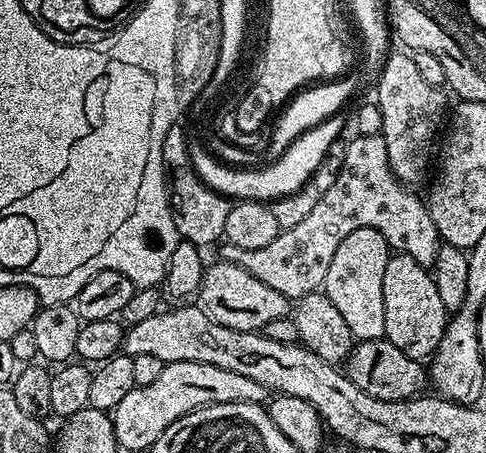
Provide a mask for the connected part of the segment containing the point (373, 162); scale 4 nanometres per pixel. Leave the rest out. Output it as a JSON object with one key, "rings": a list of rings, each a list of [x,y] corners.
{"rings":[[[353,136],[351,140],[346,144],[346,159],[342,163],[342,171],[338,171],[330,191],[322,195],[320,202],[310,210],[306,219],[302,219],[302,223],[289,229],[281,229],[278,239],[274,239],[267,247],[258,247],[258,251],[229,248],[226,253],[227,260],[239,263],[246,271],[250,271],[250,275],[254,275],[254,279],[262,279],[266,287],[274,287],[274,291],[286,295],[289,299],[299,299],[323,290],[326,271],[330,271],[330,259],[334,251],[338,251],[338,243],[342,243],[342,239],[346,239],[350,231],[378,231],[386,239],[389,250],[410,255],[419,265],[431,267],[442,242],[425,198],[421,194],[419,197],[416,194],[419,192],[413,191],[396,178],[390,167],[383,136]]]}

